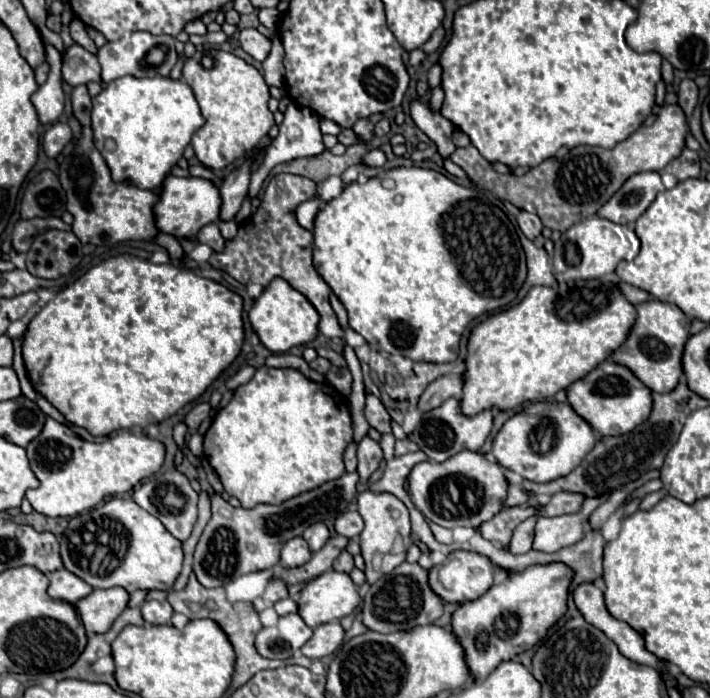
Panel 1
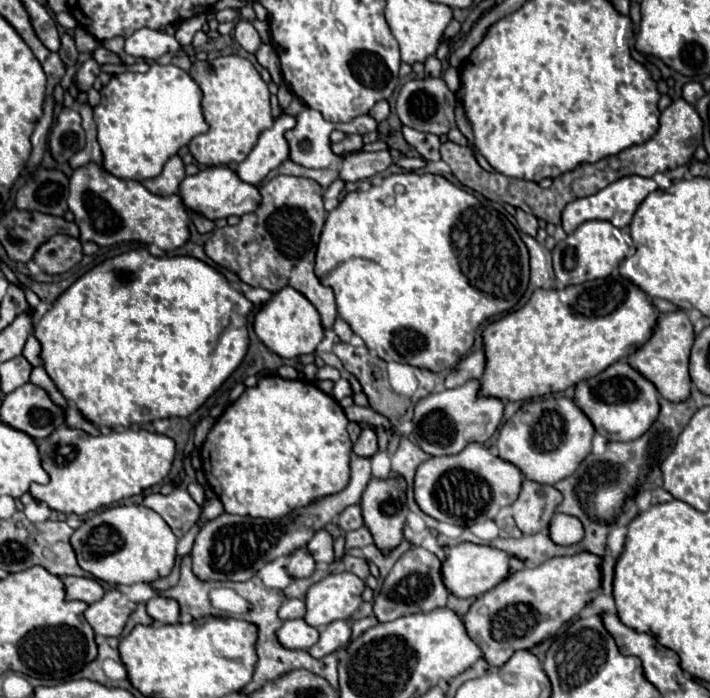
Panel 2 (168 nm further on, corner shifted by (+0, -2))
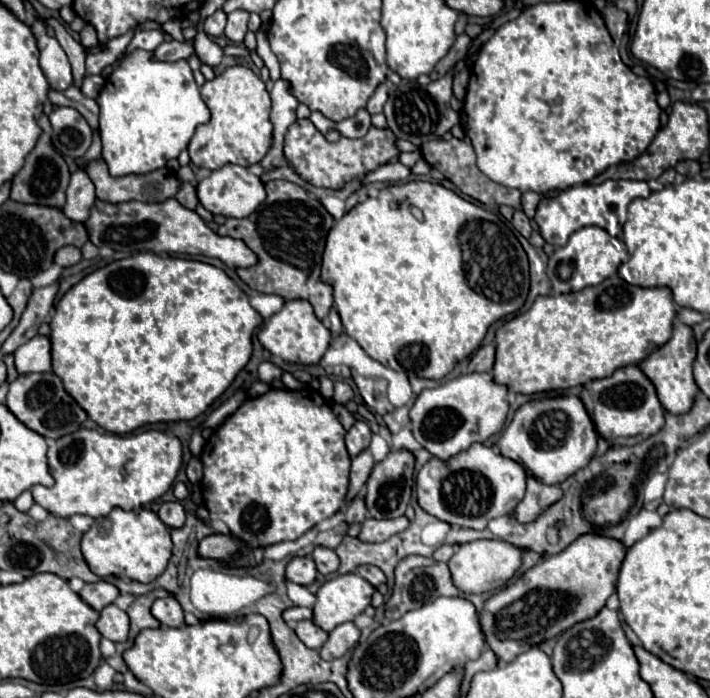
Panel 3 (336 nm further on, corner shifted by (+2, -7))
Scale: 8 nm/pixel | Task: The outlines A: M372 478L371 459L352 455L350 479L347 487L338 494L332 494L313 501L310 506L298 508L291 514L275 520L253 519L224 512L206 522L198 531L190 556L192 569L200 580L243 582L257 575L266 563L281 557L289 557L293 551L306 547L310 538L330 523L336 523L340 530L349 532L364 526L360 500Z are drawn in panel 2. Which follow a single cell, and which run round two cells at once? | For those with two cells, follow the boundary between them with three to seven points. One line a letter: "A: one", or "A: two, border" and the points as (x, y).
A: two, border (358, 504), (349, 505), (335, 521)

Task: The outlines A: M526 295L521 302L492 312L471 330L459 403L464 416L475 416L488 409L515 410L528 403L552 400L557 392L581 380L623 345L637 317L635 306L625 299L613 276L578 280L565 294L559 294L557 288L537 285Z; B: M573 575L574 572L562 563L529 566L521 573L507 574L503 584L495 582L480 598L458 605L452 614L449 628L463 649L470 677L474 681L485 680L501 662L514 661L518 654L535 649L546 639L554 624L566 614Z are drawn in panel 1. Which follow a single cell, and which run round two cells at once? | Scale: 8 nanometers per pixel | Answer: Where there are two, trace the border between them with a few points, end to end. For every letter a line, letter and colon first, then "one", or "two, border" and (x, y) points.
A: one
B: one

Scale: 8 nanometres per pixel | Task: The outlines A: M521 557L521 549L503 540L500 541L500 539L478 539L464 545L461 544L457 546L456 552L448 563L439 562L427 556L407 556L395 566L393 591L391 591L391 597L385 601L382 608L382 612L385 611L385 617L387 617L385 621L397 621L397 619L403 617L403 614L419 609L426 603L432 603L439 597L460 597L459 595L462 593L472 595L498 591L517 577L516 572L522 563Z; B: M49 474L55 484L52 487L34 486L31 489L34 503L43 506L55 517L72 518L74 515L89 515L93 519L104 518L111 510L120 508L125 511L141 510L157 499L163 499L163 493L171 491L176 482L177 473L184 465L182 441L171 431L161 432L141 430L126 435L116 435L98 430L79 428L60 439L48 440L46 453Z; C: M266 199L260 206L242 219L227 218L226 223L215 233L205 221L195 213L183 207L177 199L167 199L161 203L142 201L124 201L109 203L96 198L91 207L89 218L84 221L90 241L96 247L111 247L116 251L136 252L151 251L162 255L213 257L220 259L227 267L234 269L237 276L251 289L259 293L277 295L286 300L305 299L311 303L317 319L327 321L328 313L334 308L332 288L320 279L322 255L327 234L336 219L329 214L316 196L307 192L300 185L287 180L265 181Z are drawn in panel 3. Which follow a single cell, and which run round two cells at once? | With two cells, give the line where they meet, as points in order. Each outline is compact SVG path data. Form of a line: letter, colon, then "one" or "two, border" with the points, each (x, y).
A: two, border (448, 563), (450, 579), (462, 592)
B: one
C: two, border (215, 233), (240, 239), (256, 257), (252, 265), (235, 269)

